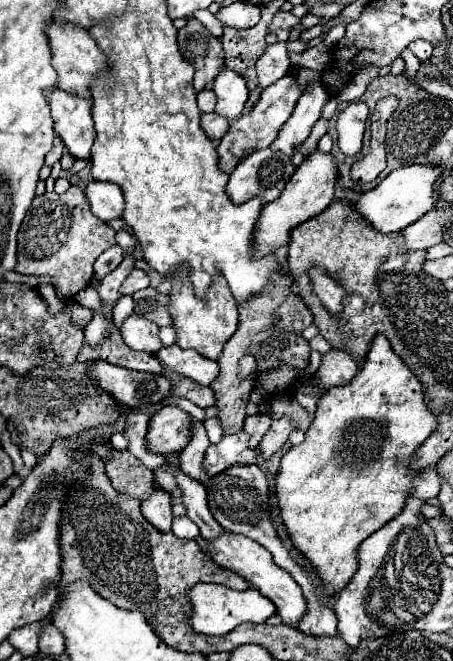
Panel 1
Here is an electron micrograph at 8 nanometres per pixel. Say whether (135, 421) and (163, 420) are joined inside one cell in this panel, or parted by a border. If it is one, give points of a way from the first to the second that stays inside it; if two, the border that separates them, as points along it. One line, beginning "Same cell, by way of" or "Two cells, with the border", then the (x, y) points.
Two cells, with the border (151, 414), (148, 423), (147, 435), (145, 436), (147, 448), (152, 453), (166, 457)

